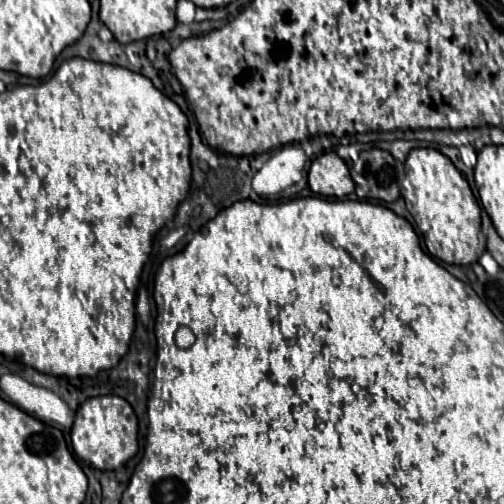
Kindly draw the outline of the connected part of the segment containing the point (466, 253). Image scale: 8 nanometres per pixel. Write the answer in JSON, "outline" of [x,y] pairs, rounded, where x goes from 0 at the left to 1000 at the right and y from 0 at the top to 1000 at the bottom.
{"outline":[[[815,296],[804,319],[804,347],[794,357],[794,379],[812,423],[839,462],[851,506],[899,526],[935,526],[962,500],[964,488],[950,480],[954,411],[942,399],[931,363],[891,312],[863,296]]]}

